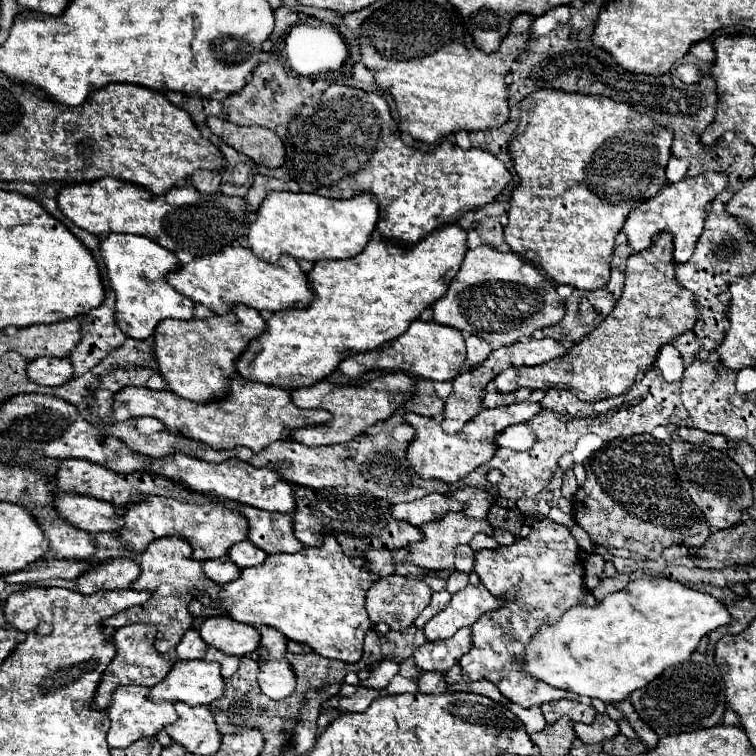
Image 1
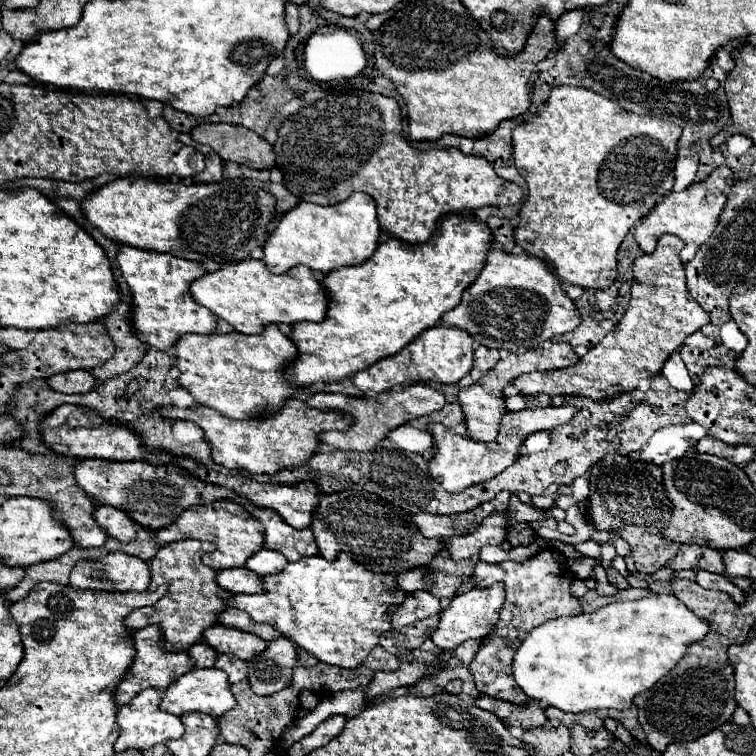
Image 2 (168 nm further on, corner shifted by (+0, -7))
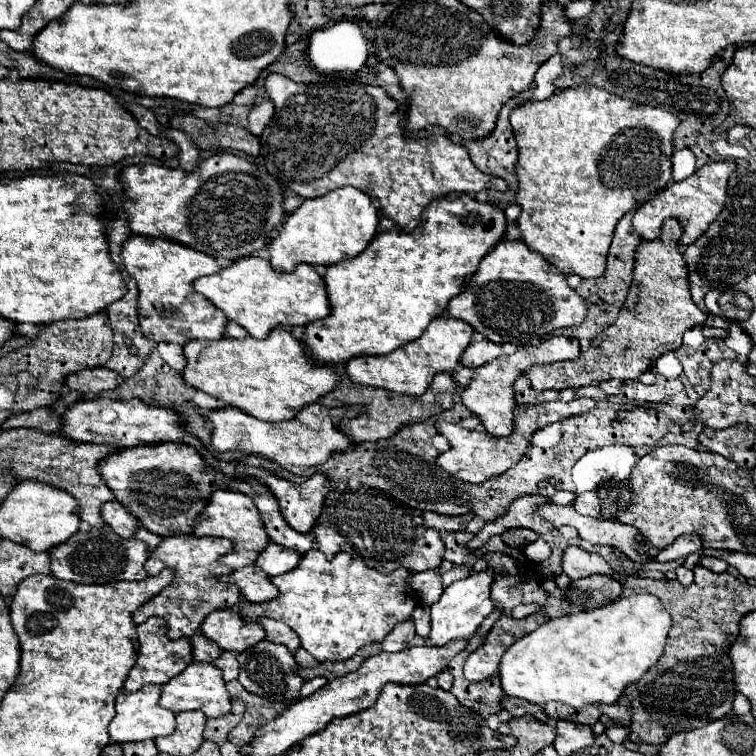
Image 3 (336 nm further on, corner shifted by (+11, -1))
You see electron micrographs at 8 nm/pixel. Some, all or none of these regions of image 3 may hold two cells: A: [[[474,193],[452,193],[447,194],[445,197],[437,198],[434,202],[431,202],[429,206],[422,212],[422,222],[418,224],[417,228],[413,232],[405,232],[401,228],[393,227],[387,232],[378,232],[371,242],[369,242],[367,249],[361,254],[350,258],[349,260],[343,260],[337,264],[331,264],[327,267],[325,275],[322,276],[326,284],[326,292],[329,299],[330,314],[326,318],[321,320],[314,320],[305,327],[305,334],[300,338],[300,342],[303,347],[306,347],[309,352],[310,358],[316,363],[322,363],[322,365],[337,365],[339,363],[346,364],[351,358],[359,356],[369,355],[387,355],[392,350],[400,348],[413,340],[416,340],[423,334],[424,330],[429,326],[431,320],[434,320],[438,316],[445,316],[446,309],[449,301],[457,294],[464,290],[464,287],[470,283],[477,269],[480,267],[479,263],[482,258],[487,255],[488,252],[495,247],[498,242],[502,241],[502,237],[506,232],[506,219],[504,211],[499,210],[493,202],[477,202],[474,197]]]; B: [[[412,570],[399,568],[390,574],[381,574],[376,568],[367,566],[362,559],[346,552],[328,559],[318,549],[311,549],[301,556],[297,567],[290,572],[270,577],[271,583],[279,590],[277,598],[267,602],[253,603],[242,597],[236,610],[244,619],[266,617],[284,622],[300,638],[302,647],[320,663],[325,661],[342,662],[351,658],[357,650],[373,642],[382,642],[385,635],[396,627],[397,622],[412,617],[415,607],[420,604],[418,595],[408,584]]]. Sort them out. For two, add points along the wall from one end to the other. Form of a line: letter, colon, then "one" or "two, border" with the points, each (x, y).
A: one
B: one

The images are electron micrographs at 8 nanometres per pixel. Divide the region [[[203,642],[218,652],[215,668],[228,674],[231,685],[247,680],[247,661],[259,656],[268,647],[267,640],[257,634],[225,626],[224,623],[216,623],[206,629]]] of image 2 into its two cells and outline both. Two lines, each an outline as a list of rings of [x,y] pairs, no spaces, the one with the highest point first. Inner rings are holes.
[[[216,623],[206,629],[203,642],[216,650],[218,655],[226,654],[244,661],[259,656],[268,647],[267,640],[263,640],[257,634],[225,626],[224,623]]]
[[[226,654],[218,656],[215,668],[228,674],[231,685],[240,683],[242,680],[247,680],[249,673],[247,661]]]

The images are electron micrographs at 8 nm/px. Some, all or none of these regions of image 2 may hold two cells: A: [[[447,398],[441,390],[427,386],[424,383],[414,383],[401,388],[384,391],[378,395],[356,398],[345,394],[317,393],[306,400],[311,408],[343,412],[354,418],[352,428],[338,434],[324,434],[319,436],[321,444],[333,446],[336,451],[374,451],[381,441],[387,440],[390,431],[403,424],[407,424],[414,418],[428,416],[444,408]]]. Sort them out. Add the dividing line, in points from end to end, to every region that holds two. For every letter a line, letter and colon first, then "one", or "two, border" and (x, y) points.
A: one

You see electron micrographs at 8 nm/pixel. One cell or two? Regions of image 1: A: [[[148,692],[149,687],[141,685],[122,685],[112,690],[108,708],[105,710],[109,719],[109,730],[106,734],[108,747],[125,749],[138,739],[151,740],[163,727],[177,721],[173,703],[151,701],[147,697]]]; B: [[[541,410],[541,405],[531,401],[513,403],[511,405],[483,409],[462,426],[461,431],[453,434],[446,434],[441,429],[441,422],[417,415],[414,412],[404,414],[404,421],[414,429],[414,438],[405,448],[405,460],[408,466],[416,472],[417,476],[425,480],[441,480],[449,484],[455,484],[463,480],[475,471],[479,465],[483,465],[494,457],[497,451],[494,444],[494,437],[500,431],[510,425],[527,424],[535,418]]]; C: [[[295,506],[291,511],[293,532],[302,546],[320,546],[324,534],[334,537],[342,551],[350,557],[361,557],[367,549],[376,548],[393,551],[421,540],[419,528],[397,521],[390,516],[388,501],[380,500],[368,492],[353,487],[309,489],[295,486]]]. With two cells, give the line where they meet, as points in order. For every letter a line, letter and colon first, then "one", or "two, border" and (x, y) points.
A: one
B: one
C: one

